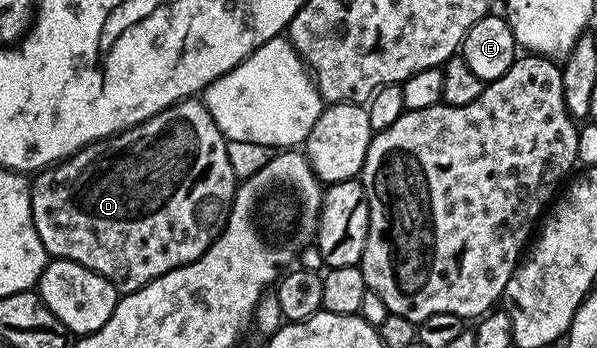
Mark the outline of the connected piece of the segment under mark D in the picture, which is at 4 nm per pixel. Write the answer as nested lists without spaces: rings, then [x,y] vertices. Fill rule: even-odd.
[[[188,99],[170,105],[165,111],[151,117],[139,125],[126,129],[106,141],[87,146],[80,153],[68,157],[49,169],[40,172],[30,182],[31,190],[31,214],[33,215],[33,227],[45,247],[48,258],[60,261],[72,261],[86,269],[92,269],[97,275],[101,275],[110,285],[114,285],[120,294],[132,293],[141,287],[145,287],[153,279],[165,275],[174,269],[180,269],[182,265],[188,265],[197,260],[210,247],[215,238],[223,232],[223,226],[227,223],[227,213],[231,210],[231,200],[235,197],[237,178],[229,163],[227,152],[228,140],[223,132],[213,123],[213,115],[209,115],[207,106],[199,99]]]

